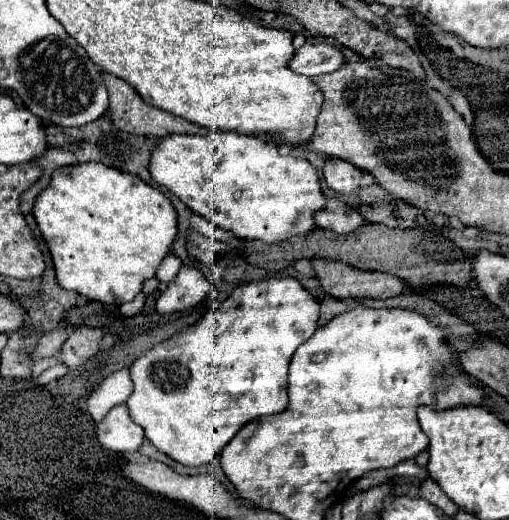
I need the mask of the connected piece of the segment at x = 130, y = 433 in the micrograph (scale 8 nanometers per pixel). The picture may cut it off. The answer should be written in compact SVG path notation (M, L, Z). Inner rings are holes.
M114 406L96 424L98 440L108 450L138 450L144 440L144 430L134 424L126 406Z

